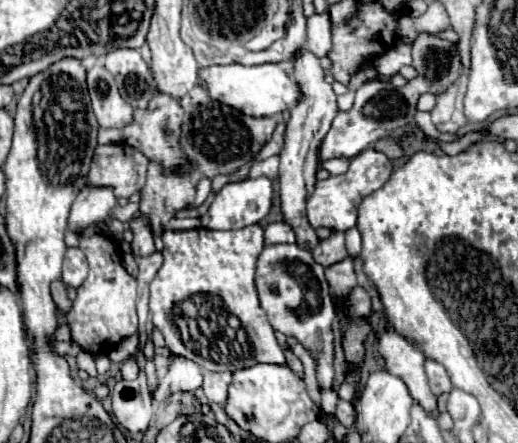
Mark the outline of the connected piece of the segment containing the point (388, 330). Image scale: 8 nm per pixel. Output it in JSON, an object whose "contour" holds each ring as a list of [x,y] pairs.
{"contour":[[[387,324],[385,330],[379,334],[377,348],[379,348],[379,354],[385,358],[385,364],[387,364],[385,368],[407,384],[415,404],[419,404],[427,414],[437,416],[439,414],[437,398],[429,390],[427,376],[423,370],[425,354],[417,346],[417,342],[413,342],[411,338],[405,338],[403,334],[397,334],[397,330],[391,324]]]}

